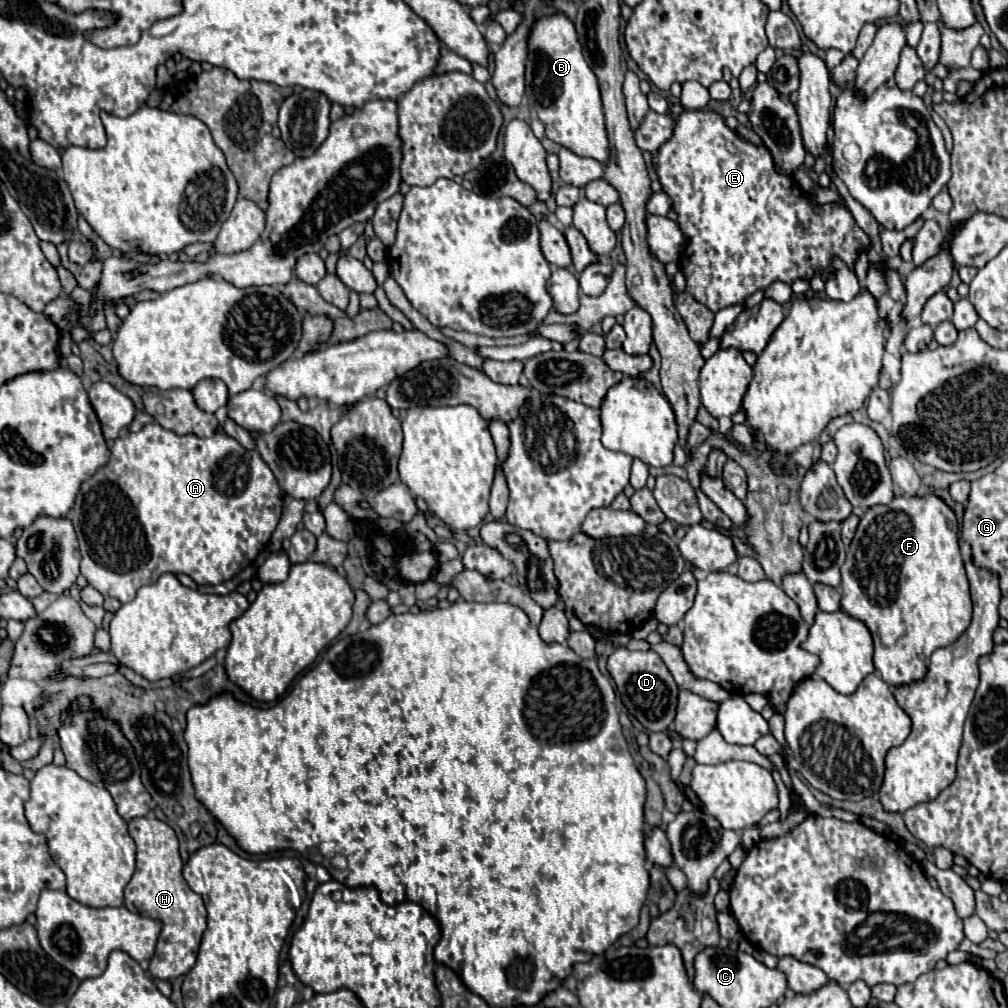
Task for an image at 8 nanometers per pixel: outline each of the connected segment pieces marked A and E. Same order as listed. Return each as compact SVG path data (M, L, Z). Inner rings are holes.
M147 424L139 432L123 434L121 438L115 440L111 448L111 458L109 462L97 470L89 480L81 484L81 490L75 498L75 506L69 512L69 520L75 526L77 540L79 540L79 552L81 552L81 574L87 578L89 586L99 590L103 596L117 598L119 602L131 602L135 598L135 592L141 586L149 586L155 582L159 574L171 572L171 574L187 574L193 578L199 586L217 586L225 580L231 580L237 576L245 566L255 562L263 546L269 542L273 530L277 528L281 520L281 488L271 472L271 468L263 462L261 454L257 450L245 450L235 438L229 438L225 434L213 434L211 438L199 438L195 434L185 434L177 436L171 430L161 428L159 424Z
M687 110L679 116L677 124L675 124L675 132L671 136L671 140L667 144L663 144L657 152L657 174L659 174L659 182L663 186L663 192L669 194L673 198L673 208L675 212L679 214L677 222L681 226L681 230L685 232L685 236L689 238L689 244L687 244L687 250L685 250L685 256L681 258L681 266L683 266L683 272L687 276L687 292L699 300L701 304L705 304L707 308L711 308L713 312L719 312L721 308L725 306L731 306L731 304L739 304L743 302L747 296L751 296L753 292L761 290L761 288L767 288L771 282L775 280L781 280L781 282L787 282L791 284L795 278L811 278L815 268L821 268L823 272L823 280L829 278L829 262L833 256L839 256L843 262L847 262L851 268L853 268L853 262L855 262L855 256L861 248L869 246L869 238L867 234L855 224L851 212L845 208L845 206L839 206L839 204L825 204L825 206L817 206L817 204L811 204L811 198L809 194L805 194L799 184L795 182L795 178L791 176L783 176L775 170L773 166L773 158L769 154L769 150L765 146L753 146L749 142L745 142L743 138L739 138L727 124L725 120L715 114L715 112L701 112L701 110Z

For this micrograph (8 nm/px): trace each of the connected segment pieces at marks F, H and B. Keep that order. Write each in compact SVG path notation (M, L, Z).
M925 494L925 496L895 496L893 502L887 506L871 506L865 516L861 518L855 538L851 542L851 548L847 552L847 560L841 566L841 610L847 612L849 616L861 620L867 624L867 628L873 634L873 642L875 642L875 654L873 654L873 664L875 668L881 672L881 678L891 684L891 686L901 686L901 684L909 684L909 682L917 682L925 676L927 672L927 664L929 664L929 656L941 648L941 646L949 646L953 644L969 626L971 622L971 594L969 594L969 582L965 576L965 566L963 566L963 556L961 556L961 548L959 548L959 522L955 512L945 504L945 500L941 500L935 494Z
M133 818L127 826L137 844L137 870L131 882L125 886L125 906L131 912L137 908L139 914L163 924L155 956L149 962L149 972L155 980L173 980L187 974L197 960L201 936L207 926L203 898L183 880L179 840L171 826L157 818Z
M565 14L537 16L531 26L527 38L525 100L533 116L545 124L547 138L579 156L591 156L599 162L607 160L609 148L597 76L589 70L575 26Z

